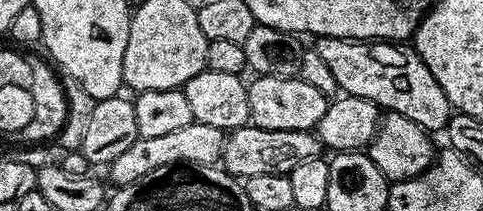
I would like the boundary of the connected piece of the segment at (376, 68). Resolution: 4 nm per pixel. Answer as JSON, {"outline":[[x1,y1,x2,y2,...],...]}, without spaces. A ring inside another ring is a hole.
{"outline":[[317,38,315,48,335,75,338,91,371,100,382,111,407,116,407,120,415,120,415,124,430,132,448,127,451,107,447,92,439,88,439,80,431,76,431,68,423,64,416,50,388,40,351,38]]}

